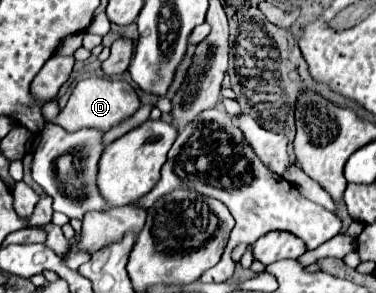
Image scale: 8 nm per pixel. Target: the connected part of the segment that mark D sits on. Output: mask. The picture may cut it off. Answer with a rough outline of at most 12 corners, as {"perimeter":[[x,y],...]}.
{"perimeter":[[128,82],[76,84],[54,122],[66,132],[112,126],[140,108]]}

